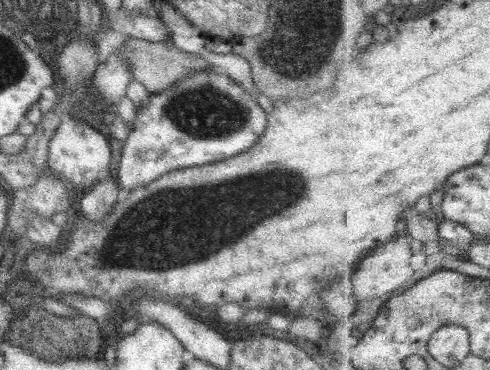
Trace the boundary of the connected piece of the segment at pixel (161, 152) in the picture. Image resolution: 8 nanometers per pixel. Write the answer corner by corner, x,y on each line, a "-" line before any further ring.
197,70
172,87
149,95
148,105
137,109
135,124
123,141
117,185
130,191
145,186
172,170
222,161
246,151
259,140
267,114
249,93
227,75

